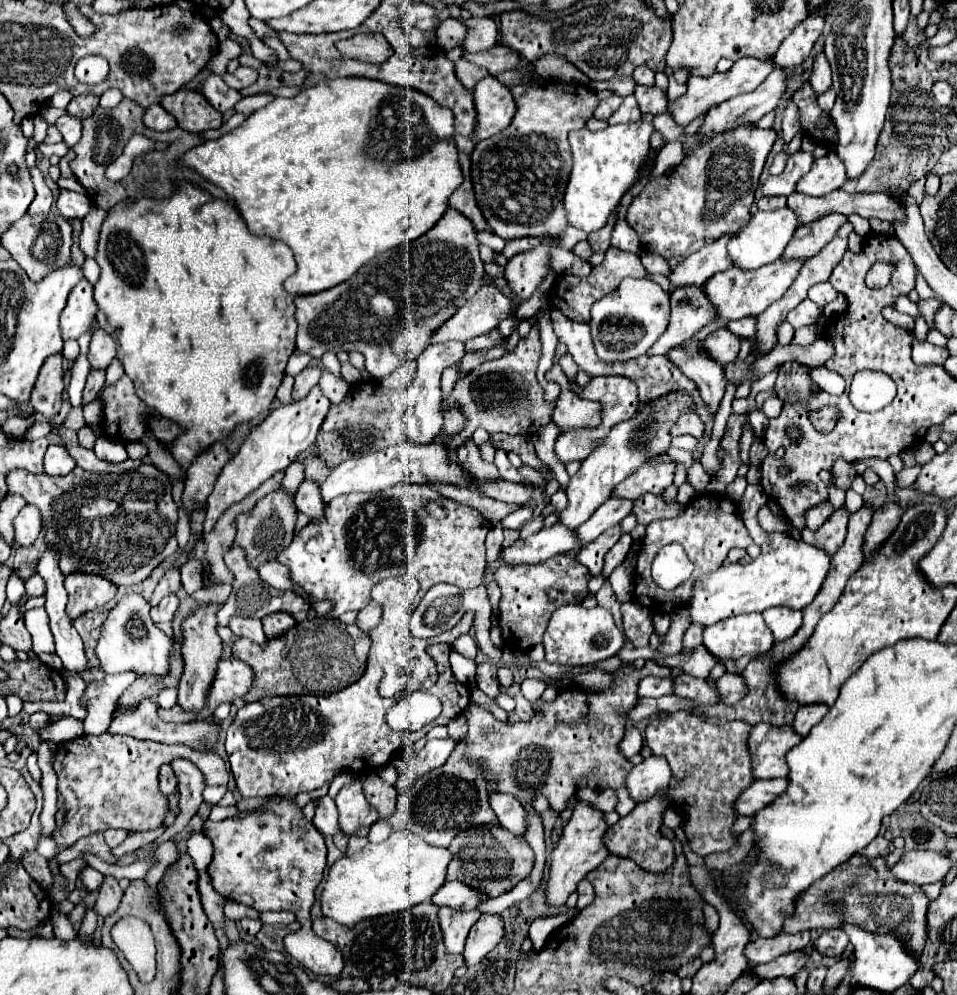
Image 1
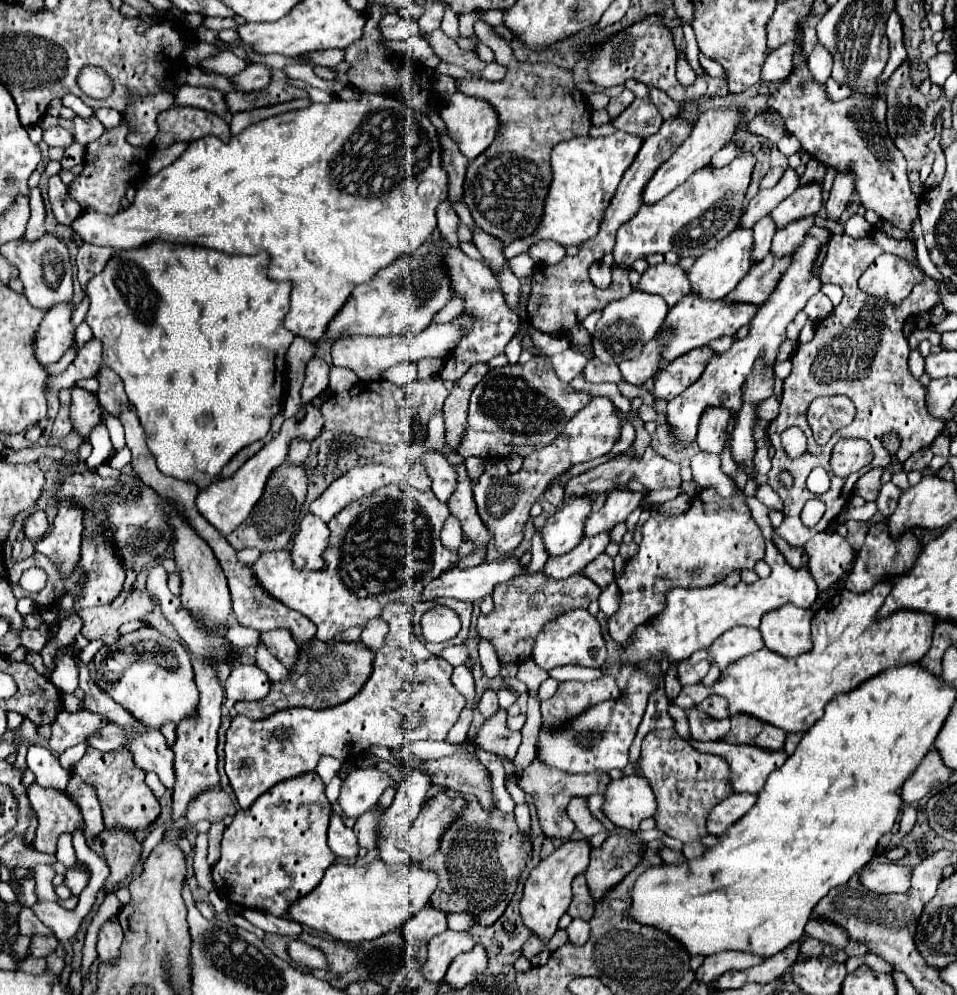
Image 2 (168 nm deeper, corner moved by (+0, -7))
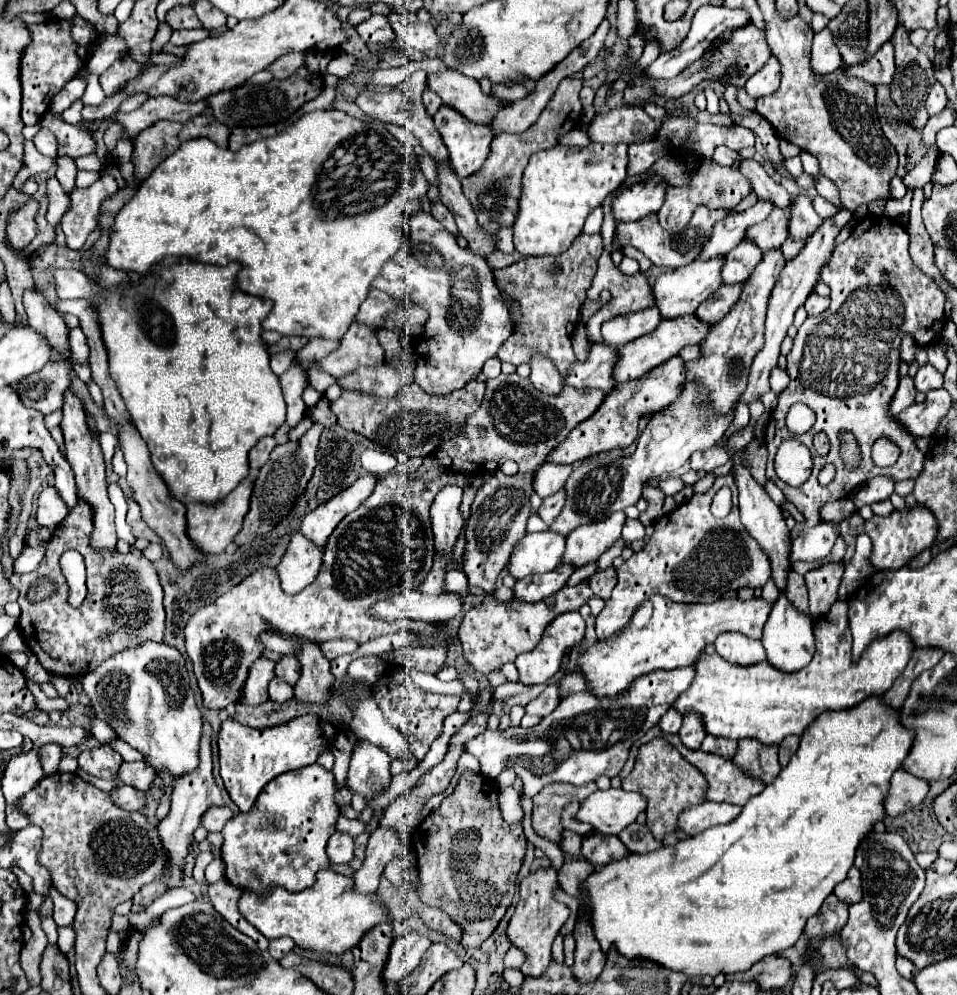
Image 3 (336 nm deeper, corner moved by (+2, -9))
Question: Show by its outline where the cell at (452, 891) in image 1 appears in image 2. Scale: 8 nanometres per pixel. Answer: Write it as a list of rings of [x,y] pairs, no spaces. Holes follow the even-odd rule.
[[[426,905],[420,913],[416,913],[412,919],[408,919],[402,927],[402,933],[420,939],[420,941],[428,941],[430,937],[442,933],[448,929],[448,913],[446,911],[438,911],[434,905]]]

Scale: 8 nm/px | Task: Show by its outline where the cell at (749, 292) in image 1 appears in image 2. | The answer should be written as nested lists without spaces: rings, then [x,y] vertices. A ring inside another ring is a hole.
[[[686,295],[680,299],[666,317],[664,327],[676,329],[676,335],[666,339],[666,351],[664,359],[672,361],[678,355],[684,355],[696,347],[704,347],[710,341],[722,337],[722,335],[736,335],[736,331],[742,325],[748,325],[750,319],[754,319],[754,313],[760,309],[760,305],[750,303],[726,303],[726,299],[698,299],[698,295]]]

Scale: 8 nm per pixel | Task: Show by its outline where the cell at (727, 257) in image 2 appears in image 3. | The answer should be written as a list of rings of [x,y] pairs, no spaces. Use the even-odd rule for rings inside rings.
[[[714,257],[710,261],[692,261],[690,265],[684,265],[680,269],[670,269],[662,273],[656,283],[652,285],[654,305],[658,307],[662,319],[674,319],[682,315],[690,315],[696,311],[696,307],[706,301],[720,285],[720,269],[724,265],[724,257]]]

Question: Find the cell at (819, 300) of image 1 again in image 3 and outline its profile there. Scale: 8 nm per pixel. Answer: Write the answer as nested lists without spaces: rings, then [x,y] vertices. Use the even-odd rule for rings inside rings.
[[[812,293],[812,295],[806,299],[806,303],[804,303],[808,315],[822,313],[824,309],[828,309],[828,305],[830,305],[830,299],[828,299],[828,297],[822,297],[822,295],[816,295],[816,293]]]

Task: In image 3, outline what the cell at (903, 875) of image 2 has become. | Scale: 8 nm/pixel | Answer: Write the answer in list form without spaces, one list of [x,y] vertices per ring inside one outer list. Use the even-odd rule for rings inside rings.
[[[852,867],[852,869],[848,871],[848,877],[846,877],[840,885],[836,885],[834,895],[836,895],[840,901],[848,903],[848,905],[858,903],[858,901],[862,899],[862,889],[860,889],[860,871],[858,871],[856,867]]]

